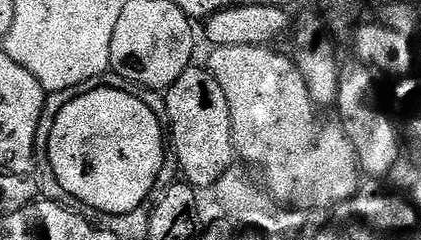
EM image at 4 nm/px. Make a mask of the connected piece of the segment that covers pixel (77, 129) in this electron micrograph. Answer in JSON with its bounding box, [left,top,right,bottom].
[47,86,164,214]

